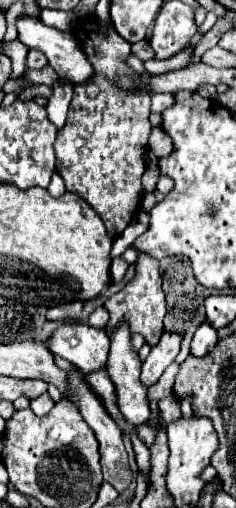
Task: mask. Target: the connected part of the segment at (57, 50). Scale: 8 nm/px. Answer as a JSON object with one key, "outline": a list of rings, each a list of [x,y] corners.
{"outline":[[[18,16],[16,18],[16,28],[18,28],[18,38],[22,44],[26,44],[28,48],[36,48],[42,50],[48,58],[48,64],[56,70],[56,74],[68,82],[80,84],[86,82],[92,76],[92,66],[88,62],[88,58],[84,56],[80,42],[76,40],[76,36],[70,30],[58,30],[52,26],[46,26],[44,22],[40,22],[38,18],[32,16]]]}

